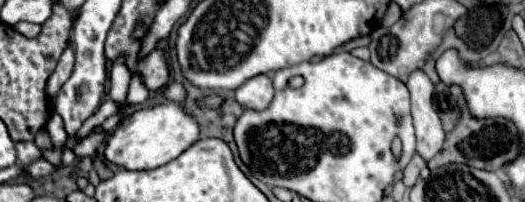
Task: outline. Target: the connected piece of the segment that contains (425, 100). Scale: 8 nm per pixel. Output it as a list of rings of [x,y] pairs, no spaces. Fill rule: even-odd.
[[[416,70],[406,86],[412,94],[412,118],[418,138],[418,154],[428,162],[442,150],[446,140],[446,132],[434,103],[434,84],[422,70]]]

